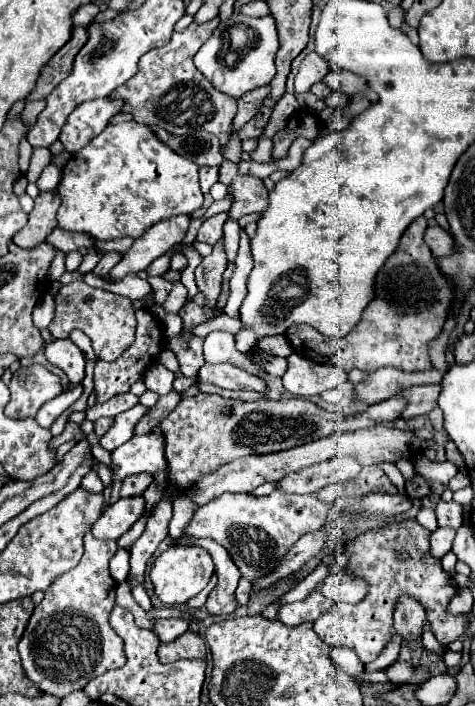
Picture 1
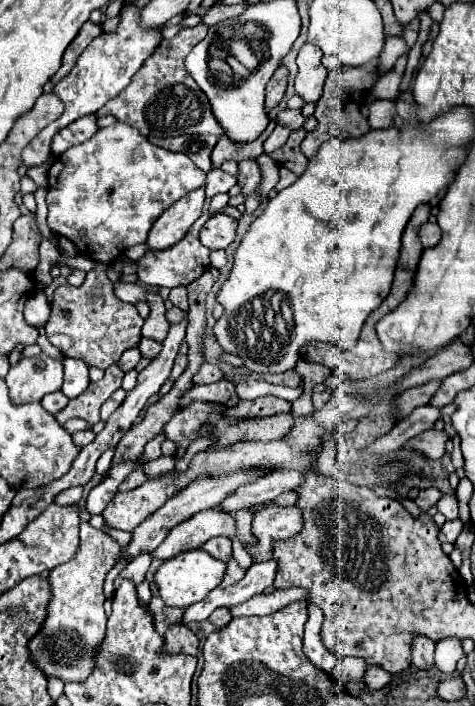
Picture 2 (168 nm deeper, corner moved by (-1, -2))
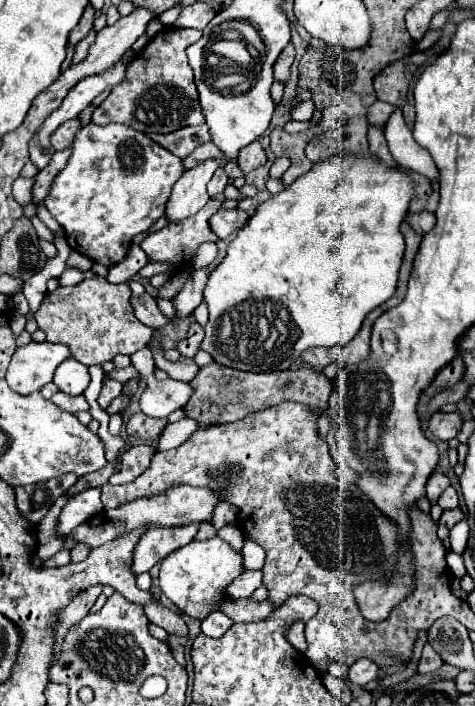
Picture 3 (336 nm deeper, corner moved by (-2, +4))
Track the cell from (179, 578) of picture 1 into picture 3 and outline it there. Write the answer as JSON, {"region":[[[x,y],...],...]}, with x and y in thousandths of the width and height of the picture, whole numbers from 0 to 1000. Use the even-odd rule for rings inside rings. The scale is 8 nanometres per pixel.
{"region":[[[463,762],[438,765],[404,765],[400,771],[366,779],[358,788],[341,793],[337,802],[337,833],[366,853],[366,858],[400,875],[429,878],[442,867],[451,867],[467,850],[480,850],[476,830],[509,813],[509,785],[497,782],[480,768]]]}

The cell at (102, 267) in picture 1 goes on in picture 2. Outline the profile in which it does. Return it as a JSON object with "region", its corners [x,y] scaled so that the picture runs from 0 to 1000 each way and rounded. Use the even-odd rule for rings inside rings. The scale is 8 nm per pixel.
{"region":[[[200,374],[200,380],[183,385],[179,399],[166,407],[149,402],[124,405],[107,425],[107,453],[95,459],[103,484],[128,493],[141,507],[171,507],[183,516],[208,518],[213,524],[246,516],[267,493],[293,487],[301,462],[301,450],[293,448],[288,436],[242,419],[225,380],[225,374]]]}

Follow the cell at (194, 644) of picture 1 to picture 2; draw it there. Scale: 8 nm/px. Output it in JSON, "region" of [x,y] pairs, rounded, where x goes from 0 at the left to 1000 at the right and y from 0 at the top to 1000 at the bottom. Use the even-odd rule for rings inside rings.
{"region":[[[360,884],[347,895],[343,926],[402,926],[419,924],[419,904],[385,884]]]}

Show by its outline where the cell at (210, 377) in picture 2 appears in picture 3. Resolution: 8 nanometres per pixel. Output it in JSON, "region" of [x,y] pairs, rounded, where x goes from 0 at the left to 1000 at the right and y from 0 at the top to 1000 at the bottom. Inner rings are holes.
{"region":[[[333,496],[324,501],[324,513],[328,513],[328,521],[345,524],[362,538],[400,541],[417,530],[417,518],[413,518],[413,513],[404,507],[379,507],[375,513],[354,513],[345,507],[345,501]]]}

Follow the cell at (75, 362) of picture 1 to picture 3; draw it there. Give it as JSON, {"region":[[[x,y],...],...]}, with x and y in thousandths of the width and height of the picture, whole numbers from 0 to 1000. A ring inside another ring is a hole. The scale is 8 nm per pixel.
{"region":[[[143,507],[139,513],[131,513],[114,530],[109,538],[131,555],[147,558],[147,561],[164,561],[181,552],[185,541],[189,541],[189,530],[185,530],[185,518],[177,518],[173,513]]]}

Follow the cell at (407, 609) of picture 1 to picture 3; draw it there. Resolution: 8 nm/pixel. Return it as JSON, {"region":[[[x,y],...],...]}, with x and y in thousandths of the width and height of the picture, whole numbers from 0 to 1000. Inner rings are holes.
{"region":[[[897,912],[893,915],[893,921],[888,921],[888,932],[884,932],[884,943],[880,943],[880,952],[884,955],[901,955],[901,952],[914,952],[914,949],[922,949],[926,943],[931,943],[935,938],[931,938],[931,932]]]}

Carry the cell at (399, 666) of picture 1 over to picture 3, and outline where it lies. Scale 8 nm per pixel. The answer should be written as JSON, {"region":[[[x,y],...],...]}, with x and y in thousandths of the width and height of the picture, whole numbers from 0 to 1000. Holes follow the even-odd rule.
{"region":[[[762,932],[762,935],[754,935],[754,938],[745,938],[745,941],[737,943],[737,949],[733,949],[733,963],[737,963],[741,969],[766,972],[766,969],[775,969],[775,966],[783,966],[783,963],[792,960],[792,952],[796,952],[796,943],[792,943],[783,935]]]}

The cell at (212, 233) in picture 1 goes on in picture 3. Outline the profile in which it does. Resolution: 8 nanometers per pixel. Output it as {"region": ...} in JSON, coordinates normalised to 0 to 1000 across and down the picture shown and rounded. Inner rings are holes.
{"region":[[[493,295],[493,297],[463,297],[463,300],[455,300],[455,303],[442,309],[442,320],[446,320],[446,329],[451,329],[463,340],[472,340],[472,337],[480,337],[488,329],[505,326],[509,320],[518,320],[522,309],[526,309],[522,300],[501,297],[501,295]]]}

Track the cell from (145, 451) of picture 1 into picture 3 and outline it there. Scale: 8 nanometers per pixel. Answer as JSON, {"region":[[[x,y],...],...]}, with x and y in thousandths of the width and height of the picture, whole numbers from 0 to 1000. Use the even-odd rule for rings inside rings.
{"region":[[[173,694],[160,703],[143,705],[139,717],[131,720],[122,731],[122,751],[118,756],[126,762],[143,762],[143,756],[173,739],[198,734],[198,728],[215,725],[215,711],[211,711],[211,694]]]}

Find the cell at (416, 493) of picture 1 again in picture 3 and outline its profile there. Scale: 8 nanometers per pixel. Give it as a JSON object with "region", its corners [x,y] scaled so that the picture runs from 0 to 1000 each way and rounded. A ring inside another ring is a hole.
{"region":[[[947,688],[935,694],[935,700],[922,705],[922,717],[926,720],[960,720],[964,717],[964,700],[960,694]]]}

